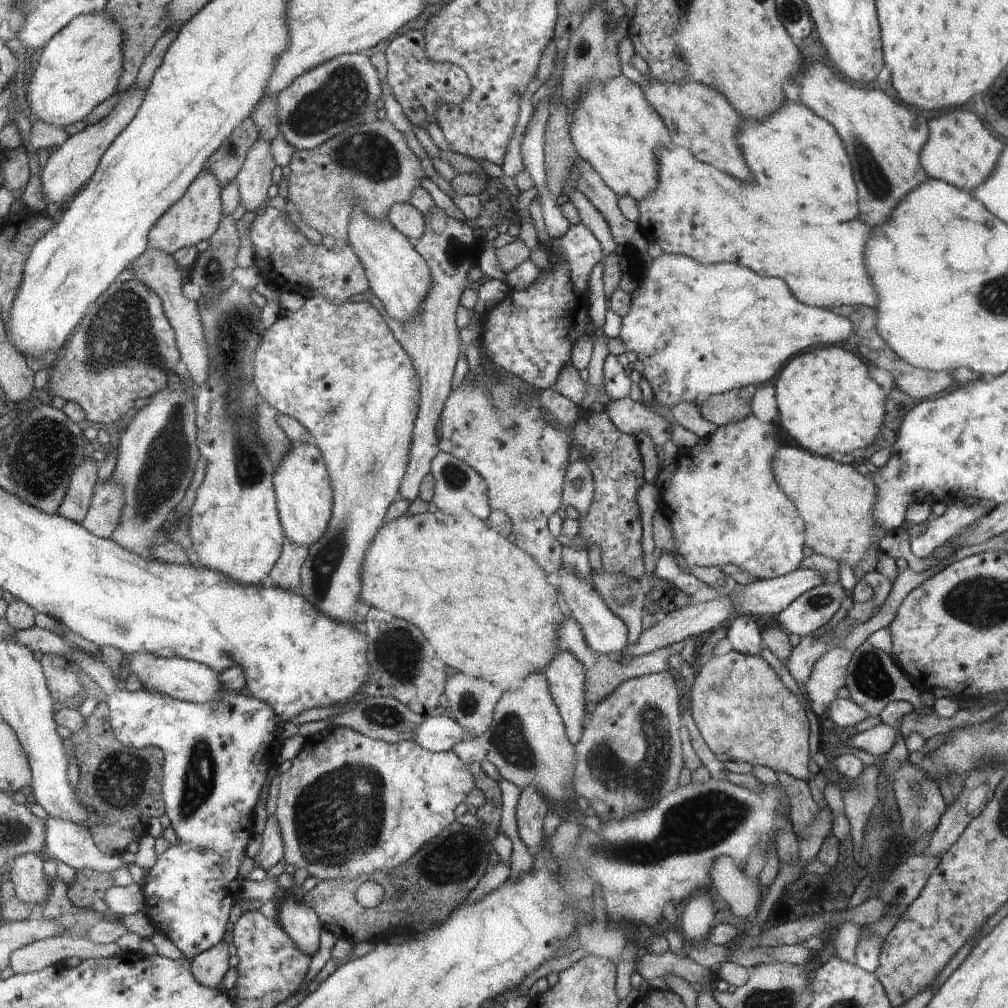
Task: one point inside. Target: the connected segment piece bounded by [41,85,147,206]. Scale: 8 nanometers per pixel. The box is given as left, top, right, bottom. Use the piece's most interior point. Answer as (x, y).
(74, 165)

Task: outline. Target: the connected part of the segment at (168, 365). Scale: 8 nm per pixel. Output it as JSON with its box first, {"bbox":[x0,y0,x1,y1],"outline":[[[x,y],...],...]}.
{"bbox":[47,278,183,426],"outline":[[[138,278],[116,282],[89,312],[69,341],[64,358],[56,362],[47,398],[57,396],[79,403],[88,420],[110,426],[118,424],[140,398],[152,399],[163,392],[173,382],[173,374],[183,357],[177,344],[177,331],[166,313],[165,300]]]}

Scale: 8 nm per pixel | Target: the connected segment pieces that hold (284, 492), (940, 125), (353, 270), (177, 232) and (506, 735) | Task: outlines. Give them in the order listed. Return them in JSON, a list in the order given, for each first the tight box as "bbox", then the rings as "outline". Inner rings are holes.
[{"bbox":[273,442,333,549],"outline":[[[294,442],[291,452],[285,455],[283,462],[276,470],[273,486],[276,488],[277,510],[280,512],[286,539],[306,549],[318,544],[329,529],[333,511],[333,488],[329,482],[329,472],[326,471],[320,448],[314,443]]]},{"bbox":[921,110,1004,192],"outline":[[[954,110],[942,114],[932,122],[929,142],[922,150],[921,160],[927,176],[970,192],[994,174],[994,168],[998,166],[1003,151],[1004,144],[994,138],[988,128],[984,128],[976,114],[966,110]]]},{"bbox":[250,207,370,303],"outline":[[[274,207],[266,210],[264,215],[258,215],[257,212],[254,214],[250,240],[254,246],[256,262],[251,260],[266,282],[284,289],[289,289],[294,284],[306,284],[314,291],[313,297],[322,296],[335,303],[345,303],[351,296],[370,291],[364,264],[348,243],[338,240],[330,249],[323,244],[315,246],[299,230],[293,230],[294,224],[288,220],[288,216]]]},{"bbox":[150,172,225,255],"outline":[[[204,172],[201,178],[191,187],[189,194],[182,198],[156,226],[150,234],[151,247],[176,255],[181,249],[195,246],[203,240],[211,240],[214,234],[221,230],[225,220],[223,206],[223,185],[219,179],[210,172]]]},{"bbox":[451,672,577,810],"outline":[[[543,672],[531,673],[520,689],[503,692],[497,701],[490,729],[475,740],[457,743],[451,751],[466,765],[472,762],[491,762],[502,779],[520,790],[533,787],[540,791],[552,810],[574,796],[577,752],[568,738],[560,708],[554,703]]]}]

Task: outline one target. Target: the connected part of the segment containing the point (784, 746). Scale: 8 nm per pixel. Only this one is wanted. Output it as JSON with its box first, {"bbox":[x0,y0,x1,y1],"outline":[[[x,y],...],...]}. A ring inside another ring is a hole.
{"bbox":[690,651,810,781],"outline":[[[737,651],[724,655],[713,655],[702,670],[695,676],[696,681],[690,688],[692,717],[694,722],[715,756],[727,754],[730,760],[747,762],[753,767],[767,766],[774,772],[784,771],[800,781],[810,778],[810,746],[808,740],[808,718],[800,700],[780,682],[776,672],[760,656],[749,656]]]}

